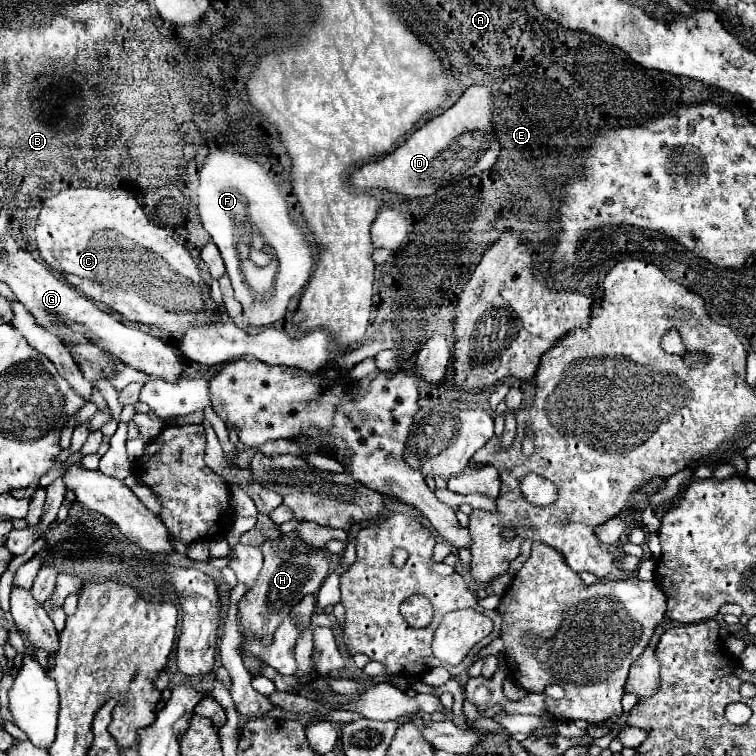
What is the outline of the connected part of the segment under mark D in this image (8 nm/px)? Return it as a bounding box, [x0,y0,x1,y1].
[351,85,501,197]

